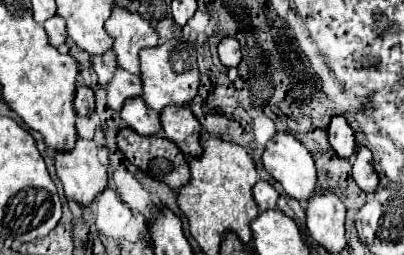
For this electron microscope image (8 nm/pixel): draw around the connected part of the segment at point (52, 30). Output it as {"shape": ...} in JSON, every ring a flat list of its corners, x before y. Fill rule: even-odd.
{"shape":[[53,16,49,18,45,24,43,24,45,32,47,32,47,38,49,38,49,44,51,46,61,46,65,44,67,40,67,26,65,26,65,20,61,16]]}

